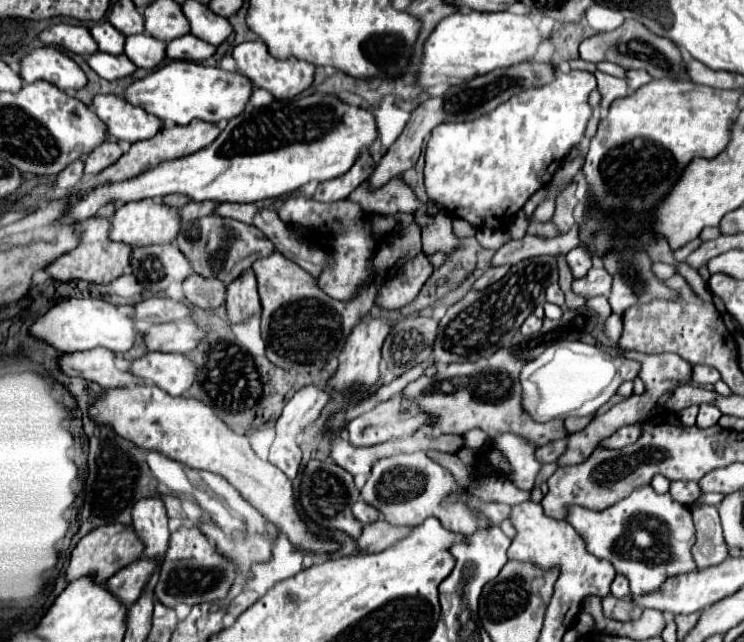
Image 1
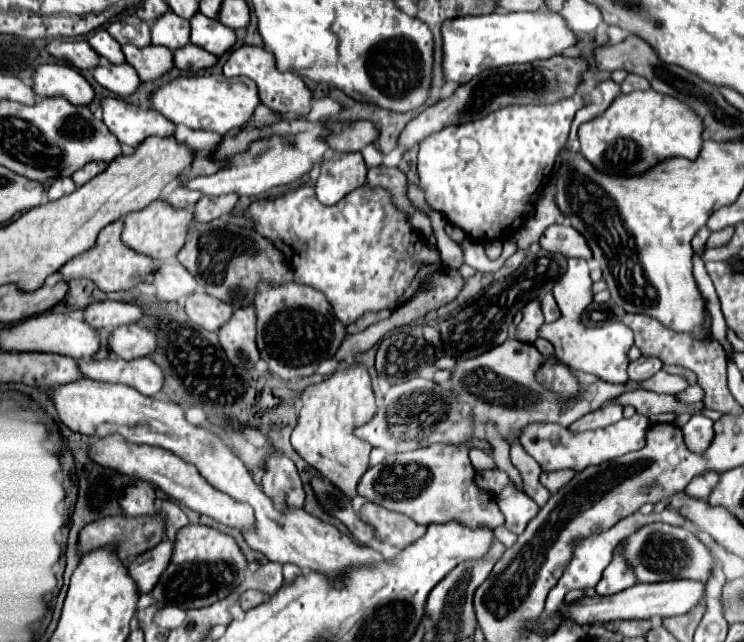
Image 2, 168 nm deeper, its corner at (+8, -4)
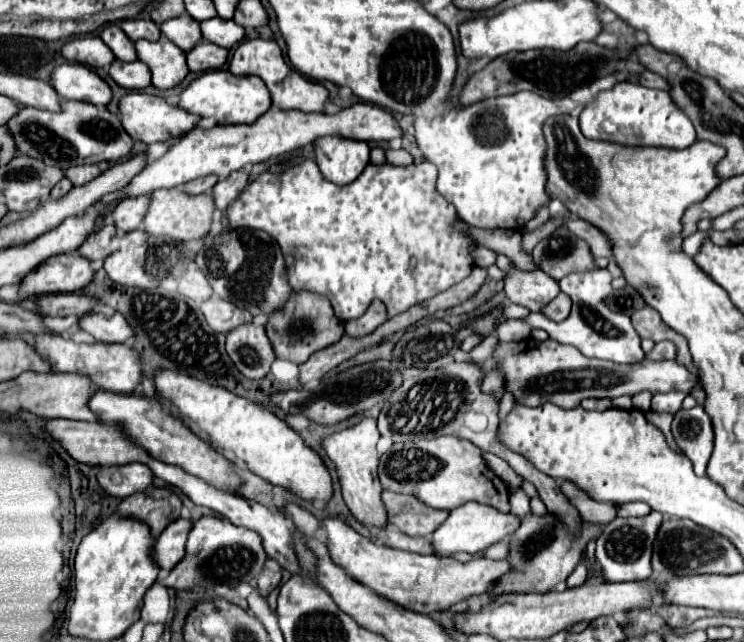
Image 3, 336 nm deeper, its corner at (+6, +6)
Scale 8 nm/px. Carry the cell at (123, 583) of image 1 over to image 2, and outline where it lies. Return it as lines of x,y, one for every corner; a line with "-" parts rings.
162,542
150,552
136,556
128,564
128,572
138,586
138,594
148,594
154,588
158,576
162,574
162,568
166,568
166,564
170,562
170,552
172,552
172,542

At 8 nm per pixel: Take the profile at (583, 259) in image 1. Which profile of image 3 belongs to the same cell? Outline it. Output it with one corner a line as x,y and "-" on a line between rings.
600,268
596,272
584,272
584,274
568,274
560,280
560,290
570,296
572,300
572,312
562,322
552,322
542,316
528,316
522,320
506,320
496,328
496,334
502,342
520,342
534,328
542,328
548,332
548,336
560,344
576,346
586,358
600,358
610,360
618,364
634,364
644,360
644,350
640,348
640,336
634,330
630,316
626,312
614,311
608,308
606,298
612,296
612,276
606,268

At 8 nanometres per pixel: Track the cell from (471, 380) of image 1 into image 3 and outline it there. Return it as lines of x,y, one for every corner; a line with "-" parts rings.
522,340
500,342
492,368
500,368
506,378
506,390
514,394
514,400
524,406
540,406
552,402
562,408
576,408
584,398
618,398
634,396
638,392
686,392
690,394
698,384
698,378
682,364
674,360
642,360
638,364
616,364
608,360
594,360
582,356
574,346
564,346
554,340

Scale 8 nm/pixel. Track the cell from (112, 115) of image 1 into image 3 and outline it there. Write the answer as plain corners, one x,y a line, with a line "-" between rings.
134,92
134,94
126,94
120,100
120,120
124,124
124,130
128,130
128,134
134,140
140,140
144,144
152,144
152,142
166,142
166,140
172,140
172,138
178,138
178,136
190,132
192,128
198,126
200,116
188,114
182,108
174,108
160,96

